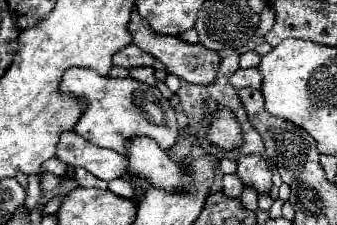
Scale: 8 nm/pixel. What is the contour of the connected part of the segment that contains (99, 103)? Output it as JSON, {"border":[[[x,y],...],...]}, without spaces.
{"border":[[[67,70],[61,82],[61,90],[71,96],[83,96],[89,100],[87,112],[77,122],[75,132],[87,138],[89,142],[115,150],[119,154],[127,154],[127,144],[137,136],[147,136],[155,140],[163,150],[169,150],[177,136],[177,120],[175,110],[169,100],[153,86],[147,86],[133,78],[103,78],[95,74],[95,70]]]}

